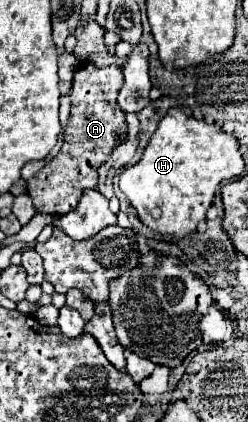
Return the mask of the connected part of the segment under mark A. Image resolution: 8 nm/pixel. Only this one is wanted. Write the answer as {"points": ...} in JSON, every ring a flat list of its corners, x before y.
{"points":[[83,63,75,71,71,89,71,113,63,133,63,145,53,161,27,181,27,193,33,199,37,213,65,215,77,205,83,189,93,189,97,185,99,165,105,163,111,149,117,147,127,133,125,113,117,107,117,93,121,85,123,73,117,65,99,69,93,63]]}

